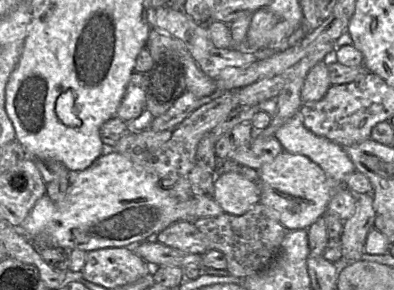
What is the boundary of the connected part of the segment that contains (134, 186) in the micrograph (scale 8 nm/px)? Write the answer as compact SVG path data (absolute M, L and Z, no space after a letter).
M117 151L103 153L89 167L72 174L69 190L59 204L48 195L34 205L20 231L31 238L47 232L55 248L79 249L86 252L107 248L131 248L178 221L195 222L208 216L224 213L211 198L193 196L182 201L171 196L157 178L137 167L126 155Z

